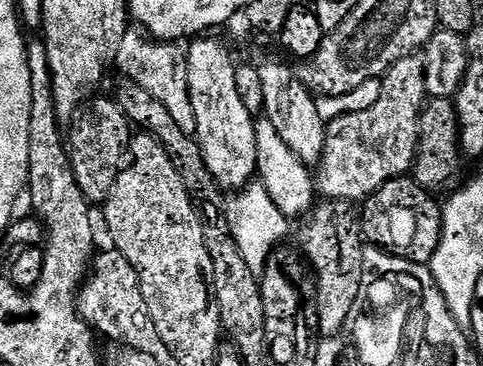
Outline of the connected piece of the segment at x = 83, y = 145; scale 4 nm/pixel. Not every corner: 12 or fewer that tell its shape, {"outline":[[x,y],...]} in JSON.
{"outline":[[94,98],[68,132],[87,201],[105,202],[132,139],[113,99]]}

